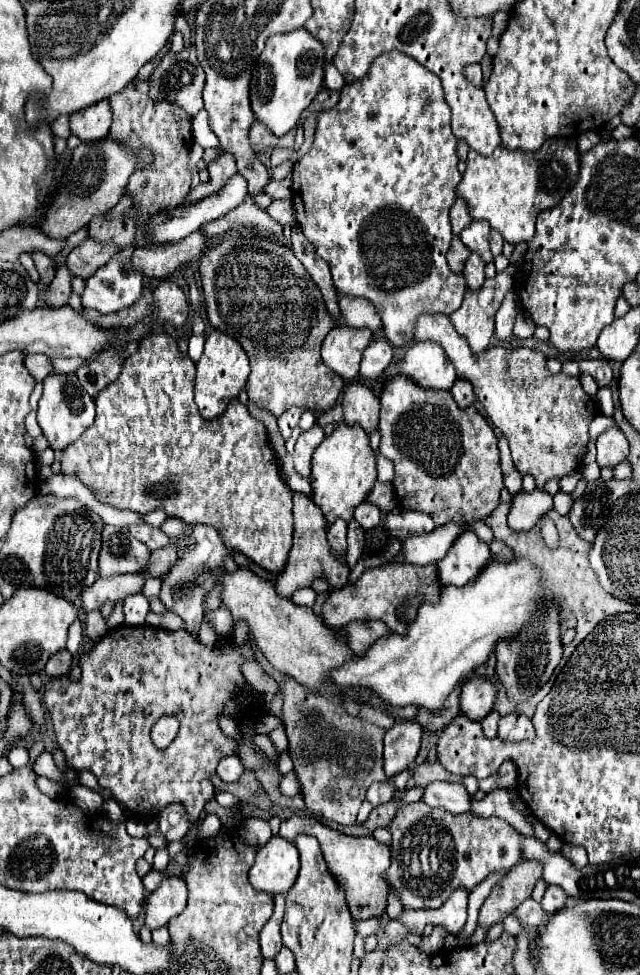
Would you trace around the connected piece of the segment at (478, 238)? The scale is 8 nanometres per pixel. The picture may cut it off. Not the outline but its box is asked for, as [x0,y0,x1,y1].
[459,221,491,255]

